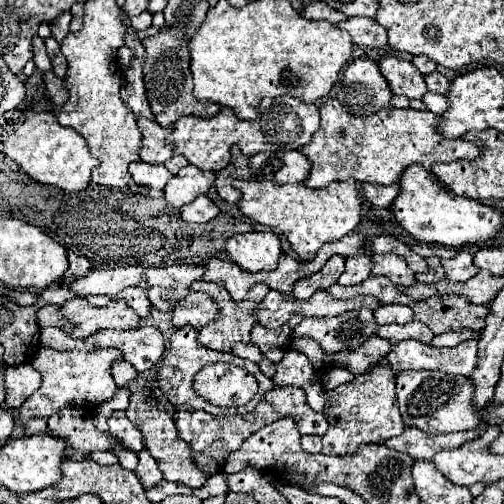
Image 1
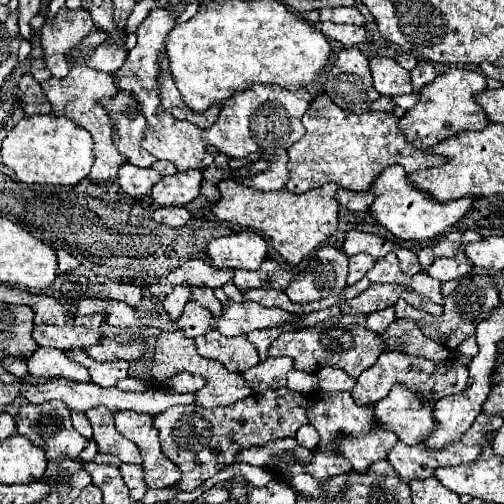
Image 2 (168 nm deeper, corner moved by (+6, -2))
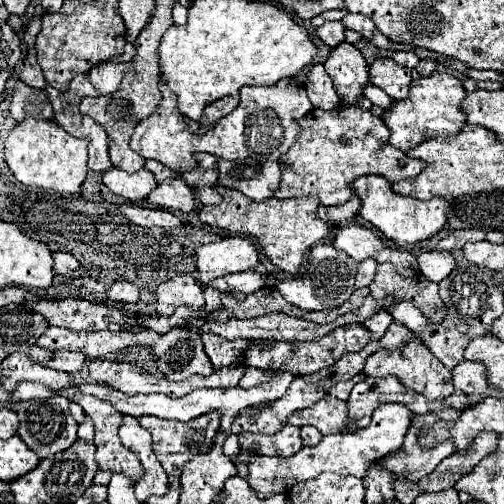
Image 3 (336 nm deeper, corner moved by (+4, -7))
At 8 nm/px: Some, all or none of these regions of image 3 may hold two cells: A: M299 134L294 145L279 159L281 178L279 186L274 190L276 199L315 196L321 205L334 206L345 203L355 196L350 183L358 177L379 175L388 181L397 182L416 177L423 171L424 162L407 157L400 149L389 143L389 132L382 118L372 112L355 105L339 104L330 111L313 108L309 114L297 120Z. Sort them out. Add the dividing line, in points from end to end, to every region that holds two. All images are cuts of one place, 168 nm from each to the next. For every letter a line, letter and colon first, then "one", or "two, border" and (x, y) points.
A: one

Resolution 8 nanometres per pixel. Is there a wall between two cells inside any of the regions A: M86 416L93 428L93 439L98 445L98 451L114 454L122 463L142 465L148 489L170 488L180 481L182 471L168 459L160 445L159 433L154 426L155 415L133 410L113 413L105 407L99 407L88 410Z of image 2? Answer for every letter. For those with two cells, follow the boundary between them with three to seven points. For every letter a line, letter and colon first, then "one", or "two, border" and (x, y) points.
A: two, border (114, 413), (113, 423), (115, 427), (137, 447), (142, 460), (141, 464)

